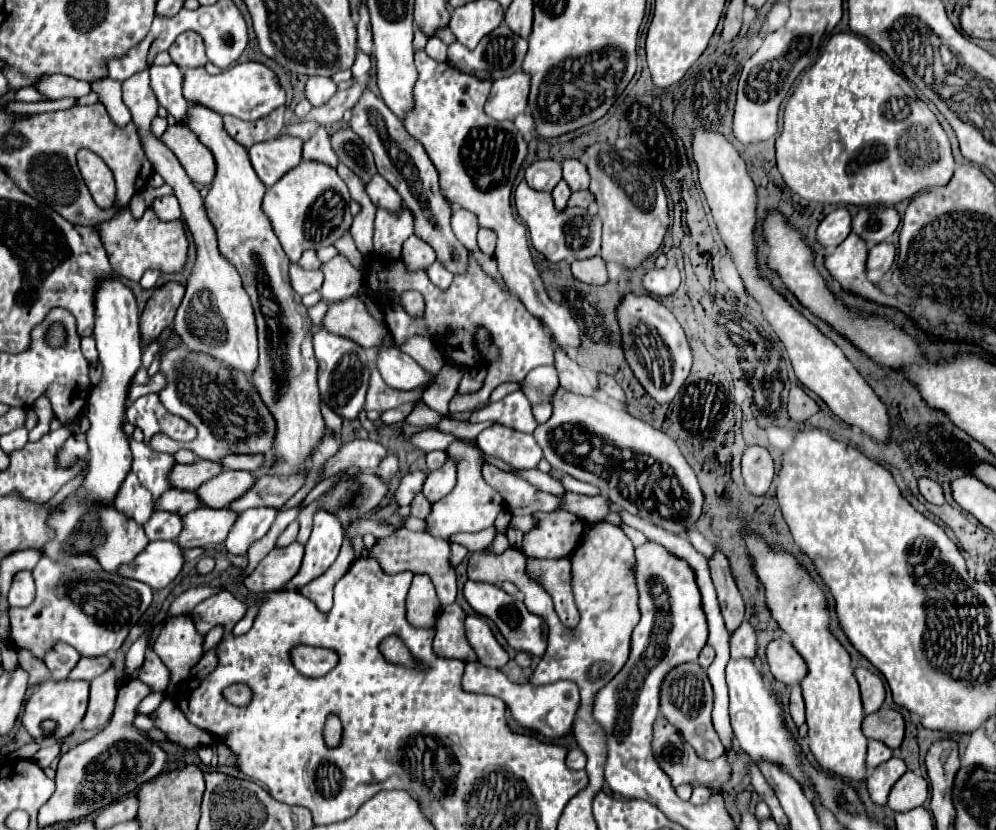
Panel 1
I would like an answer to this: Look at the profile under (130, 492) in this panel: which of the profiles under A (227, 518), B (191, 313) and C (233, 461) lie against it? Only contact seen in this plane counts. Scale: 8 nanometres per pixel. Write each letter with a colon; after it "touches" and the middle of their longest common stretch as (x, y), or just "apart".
A: apart
B: apart
C: apart

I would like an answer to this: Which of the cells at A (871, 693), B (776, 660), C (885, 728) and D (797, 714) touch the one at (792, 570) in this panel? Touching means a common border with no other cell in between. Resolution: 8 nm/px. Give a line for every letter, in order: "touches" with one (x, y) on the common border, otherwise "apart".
A: touches (859, 691)
B: touches (801, 656)
C: touches (862, 729)
D: touches (804, 701)

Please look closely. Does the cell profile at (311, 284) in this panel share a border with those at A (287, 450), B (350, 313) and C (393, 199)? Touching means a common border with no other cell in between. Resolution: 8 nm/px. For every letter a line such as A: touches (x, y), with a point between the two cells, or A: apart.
A: touches (290, 282)
B: apart
C: apart

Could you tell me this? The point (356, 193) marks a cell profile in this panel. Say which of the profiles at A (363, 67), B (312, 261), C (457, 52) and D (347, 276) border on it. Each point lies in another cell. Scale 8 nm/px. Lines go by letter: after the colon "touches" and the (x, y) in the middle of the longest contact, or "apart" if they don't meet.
A: apart
B: apart
C: apart
D: apart

